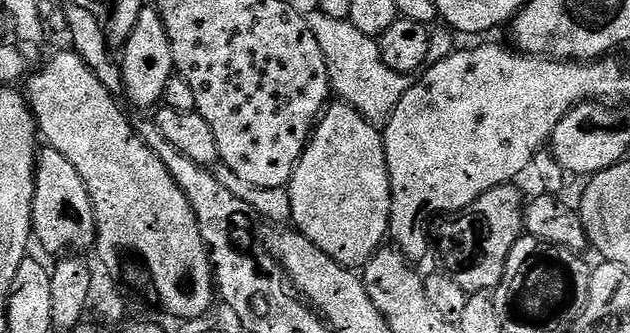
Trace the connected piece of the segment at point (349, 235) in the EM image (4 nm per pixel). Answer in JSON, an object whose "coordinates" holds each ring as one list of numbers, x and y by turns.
{"coordinates":[[342,102,328,103,325,111,320,115,317,123,314,125,307,148,301,154,301,158,293,170,287,193,291,199,290,223,294,225,300,236,309,238,322,252,329,254,329,258,333,258,338,264,344,266,355,266,351,264,359,264,358,266,366,265,367,261,376,252,380,251,381,245,384,243,382,240,384,239,386,241,388,239,389,229,391,227,391,187,389,186,389,170,387,169,387,159,385,158,382,131,376,125,370,124,353,106]]}

